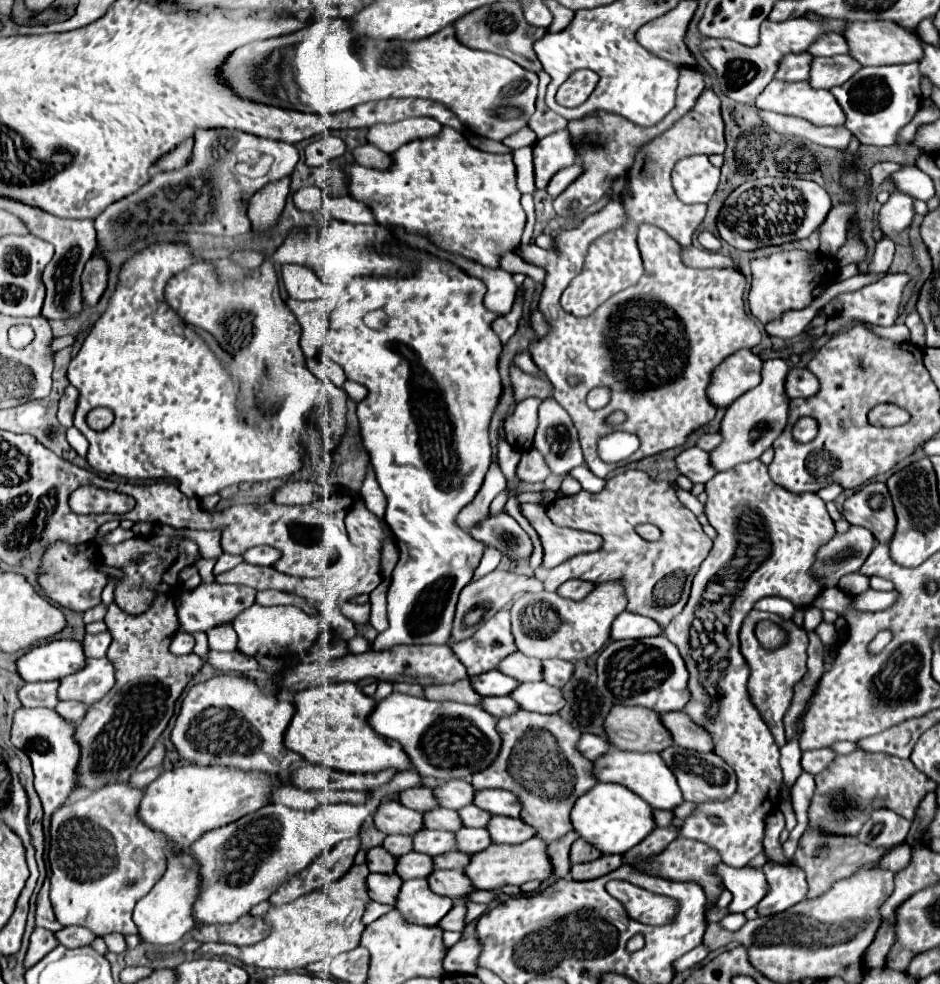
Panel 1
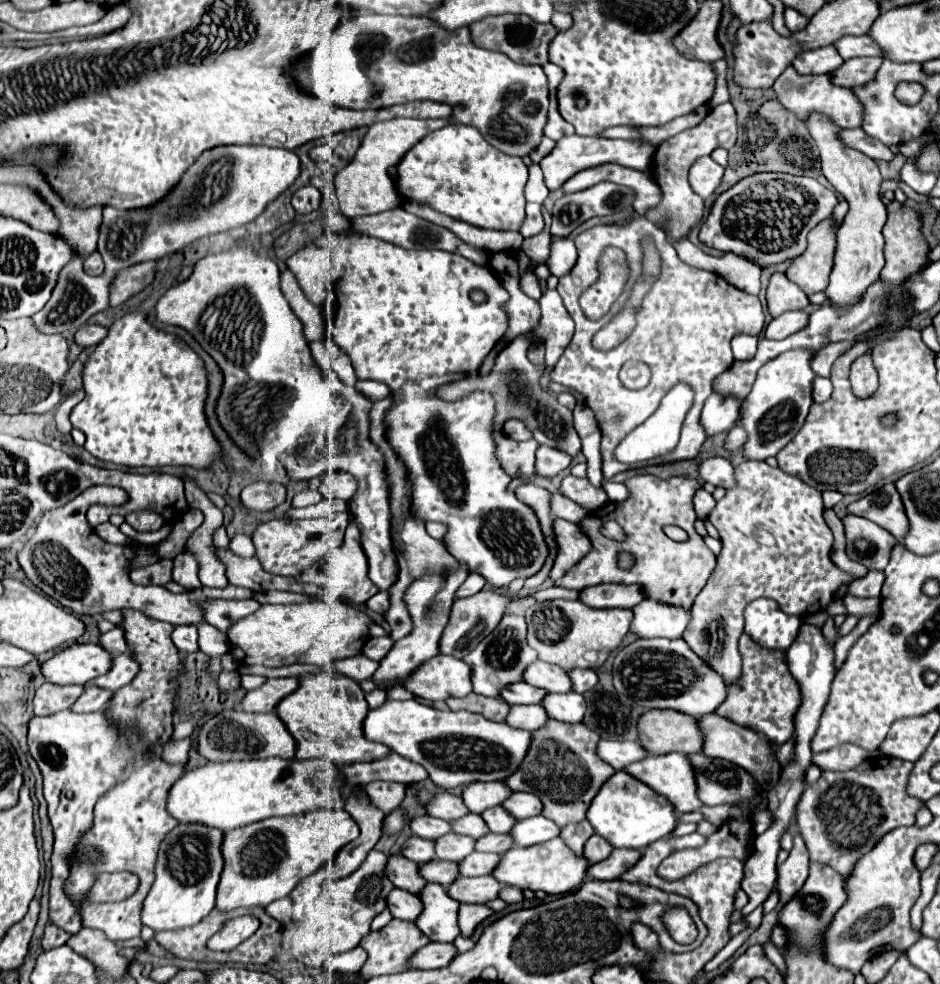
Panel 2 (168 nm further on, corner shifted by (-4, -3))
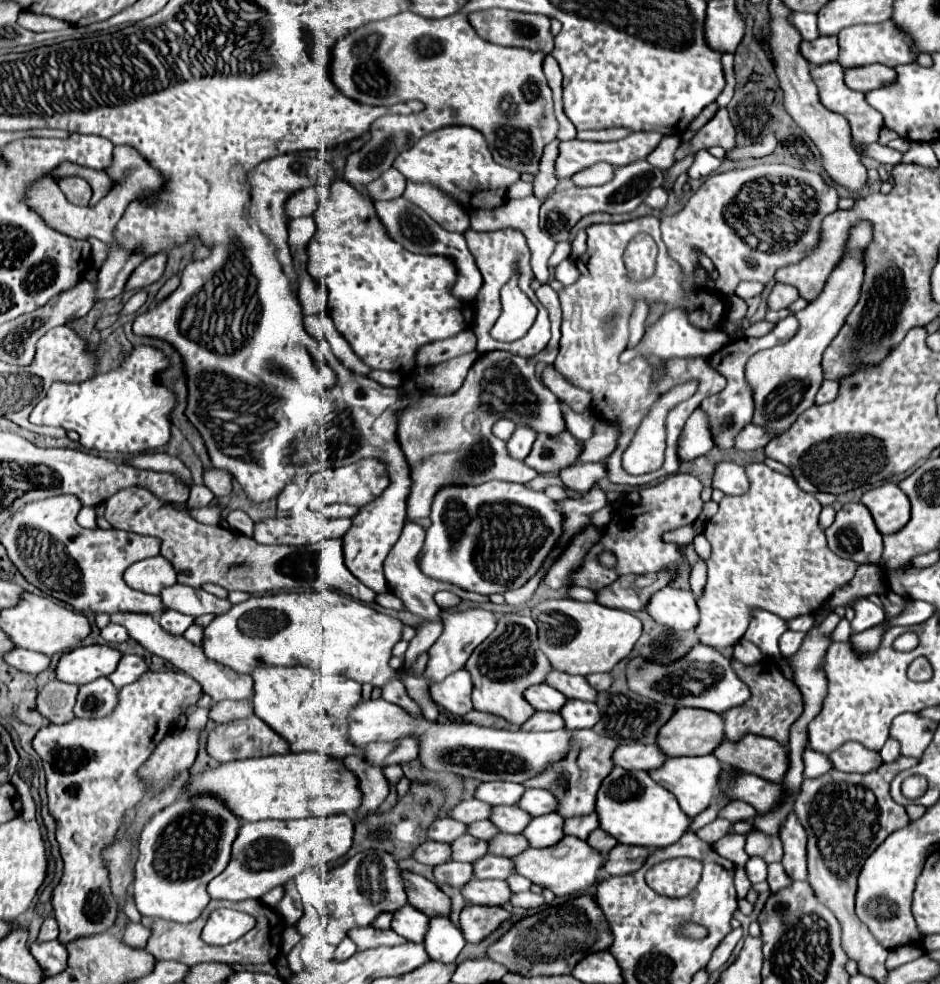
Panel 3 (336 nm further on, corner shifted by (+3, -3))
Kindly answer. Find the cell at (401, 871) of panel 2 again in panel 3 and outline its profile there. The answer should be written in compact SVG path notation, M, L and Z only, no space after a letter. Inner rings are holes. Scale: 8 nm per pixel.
M403 873L403 879L409 905L427 917L447 917L451 913L451 899L433 881L415 873Z

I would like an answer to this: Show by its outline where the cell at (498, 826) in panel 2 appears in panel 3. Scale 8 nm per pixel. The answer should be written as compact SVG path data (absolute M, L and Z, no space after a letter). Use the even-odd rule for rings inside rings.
M511 805L511 807L495 807L493 809L493 817L491 817L491 821L503 833L521 833L529 825L531 819L533 817L527 811L523 811L521 807L517 807L517 805Z

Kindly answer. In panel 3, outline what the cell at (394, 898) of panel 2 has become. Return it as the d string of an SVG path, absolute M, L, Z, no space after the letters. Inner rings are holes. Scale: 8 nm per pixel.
M411 905L401 907L393 915L391 929L401 937L405 937L409 943L423 943L427 927L429 927L429 917L425 917L423 913L417 913L417 909L413 909Z

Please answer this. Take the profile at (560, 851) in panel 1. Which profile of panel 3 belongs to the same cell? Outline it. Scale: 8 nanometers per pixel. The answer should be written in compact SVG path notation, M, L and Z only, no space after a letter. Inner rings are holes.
M589 813L589 815L577 815L577 817L569 817L565 821L565 833L567 835L575 835L581 839L587 839L587 835L599 827L599 819L597 813Z

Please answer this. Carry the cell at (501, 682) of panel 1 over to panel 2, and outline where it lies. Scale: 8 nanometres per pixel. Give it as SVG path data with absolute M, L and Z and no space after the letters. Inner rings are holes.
M524 681L518 683L510 683L500 691L500 697L508 703L508 705L532 705L532 703L540 703L544 699L544 689L532 687Z

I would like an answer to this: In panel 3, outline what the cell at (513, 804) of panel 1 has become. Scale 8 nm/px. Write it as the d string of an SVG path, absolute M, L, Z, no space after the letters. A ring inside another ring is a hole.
M527 789L525 797L519 801L519 805L527 813L533 813L533 817L539 817L539 815L547 815L547 813L557 811L559 801L547 789Z

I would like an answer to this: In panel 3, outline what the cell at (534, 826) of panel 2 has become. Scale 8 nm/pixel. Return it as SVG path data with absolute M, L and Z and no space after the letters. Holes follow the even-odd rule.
M549 813L535 817L529 823L529 829L525 829L525 837L529 839L531 847L551 847L559 843L565 833L563 833L563 817L559 813Z

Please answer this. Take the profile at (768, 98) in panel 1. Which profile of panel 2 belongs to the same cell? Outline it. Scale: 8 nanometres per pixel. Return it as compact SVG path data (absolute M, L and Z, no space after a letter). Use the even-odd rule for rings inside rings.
M788 67L780 79L774 83L774 93L784 109L794 113L800 121L808 121L810 113L822 113L826 115L834 125L840 129L850 129L850 127L860 127L862 121L862 109L860 103L856 101L856 95L846 89L846 87L836 87L830 83L830 75L798 75L792 67Z

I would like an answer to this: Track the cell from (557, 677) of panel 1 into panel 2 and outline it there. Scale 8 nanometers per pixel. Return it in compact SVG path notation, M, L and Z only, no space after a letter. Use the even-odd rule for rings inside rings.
M572 669L568 671L568 677L572 681L572 691L584 693L596 685L596 671L594 669Z

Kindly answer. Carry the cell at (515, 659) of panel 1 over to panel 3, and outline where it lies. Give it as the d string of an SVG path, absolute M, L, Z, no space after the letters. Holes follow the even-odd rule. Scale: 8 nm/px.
M553 671L549 675L547 683L557 687L569 699L581 699L581 701L595 701L597 699L597 691L587 683L585 677L579 677L579 675L569 675L569 673Z

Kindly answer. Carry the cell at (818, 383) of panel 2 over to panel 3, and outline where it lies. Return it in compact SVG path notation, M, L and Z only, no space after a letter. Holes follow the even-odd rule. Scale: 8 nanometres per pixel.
M823 381L821 389L819 389L819 393L817 393L815 403L817 403L817 405L829 403L829 401L833 401L833 399L837 397L837 393L839 393L839 383L837 383L837 381Z

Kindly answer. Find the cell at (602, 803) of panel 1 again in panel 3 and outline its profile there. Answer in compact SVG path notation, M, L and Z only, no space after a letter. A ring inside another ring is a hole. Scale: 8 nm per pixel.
M615 767L609 777L605 777L597 793L597 813L601 817L601 829L611 833L619 843L651 849L677 843L691 825L691 819L683 813L671 791L655 783L645 771L627 771L621 767Z

